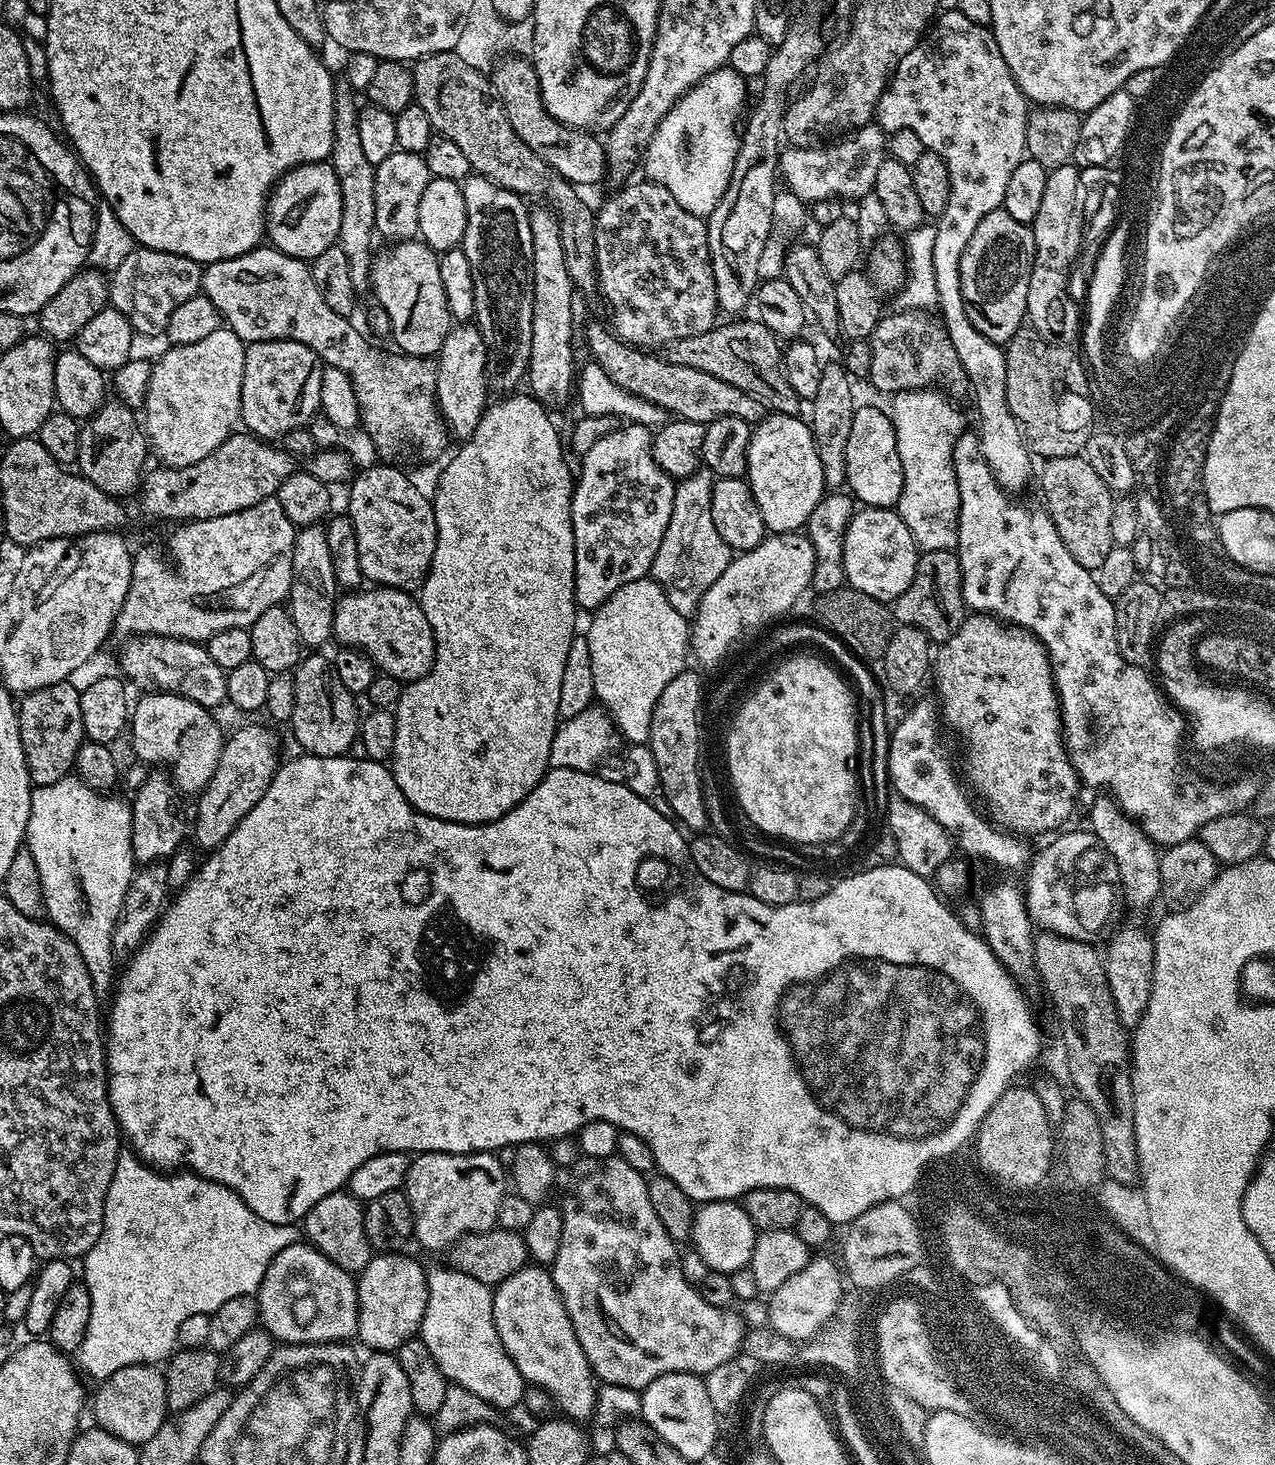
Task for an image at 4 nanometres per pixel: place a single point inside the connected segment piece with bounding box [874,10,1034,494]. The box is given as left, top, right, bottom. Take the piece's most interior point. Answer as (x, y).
(954, 90)

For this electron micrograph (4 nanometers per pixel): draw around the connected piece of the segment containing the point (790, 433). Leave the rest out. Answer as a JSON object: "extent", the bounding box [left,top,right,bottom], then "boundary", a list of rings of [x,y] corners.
{"extent":[746,415,826,533],"boundary":[[[765,415],[755,425],[748,447],[748,470],[746,479],[752,488],[754,502],[758,502],[758,510],[762,514],[762,522],[769,533],[798,532],[807,525],[810,514],[814,514],[814,506],[826,495],[822,462],[818,458],[816,439],[812,437],[812,429],[803,424],[800,416]]]}

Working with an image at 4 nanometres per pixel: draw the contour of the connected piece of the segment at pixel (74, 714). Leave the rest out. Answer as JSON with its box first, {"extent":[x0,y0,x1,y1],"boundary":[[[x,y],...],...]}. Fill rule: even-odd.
{"extent":[19,682,86,785],"boundary":[[[65,682],[34,690],[19,701],[20,733],[33,785],[53,784],[75,769],[78,750],[86,743],[80,693],[79,687]]]}

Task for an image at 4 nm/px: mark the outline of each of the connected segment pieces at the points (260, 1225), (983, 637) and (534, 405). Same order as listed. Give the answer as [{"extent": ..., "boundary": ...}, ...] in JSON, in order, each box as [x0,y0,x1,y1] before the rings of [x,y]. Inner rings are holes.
[{"extent":[78,1151,301,1382],"boundary":[[[121,1151],[116,1163],[116,1173],[110,1182],[110,1190],[106,1190],[102,1234],[82,1260],[82,1264],[84,1264],[82,1282],[90,1294],[90,1326],[86,1326],[86,1338],[82,1338],[82,1346],[78,1353],[79,1371],[85,1377],[93,1376],[93,1381],[99,1382],[110,1374],[114,1374],[114,1370],[118,1370],[122,1366],[160,1362],[156,1360],[167,1361],[177,1351],[178,1326],[182,1326],[182,1322],[186,1318],[191,1318],[194,1314],[209,1314],[213,1308],[222,1306],[222,1302],[230,1302],[230,1298],[250,1296],[259,1292],[260,1283],[264,1280],[270,1262],[287,1244],[297,1243],[301,1236],[301,1229],[297,1225],[275,1224],[260,1218],[233,1188],[227,1188],[224,1184],[208,1180],[205,1176],[198,1176],[187,1170],[176,1170],[171,1174],[165,1174],[163,1171],[145,1164],[135,1152]]]},{"extent":[934,614,1082,838],"boundary":[[[972,614],[949,640],[943,641],[941,648],[944,649],[941,652],[939,649],[934,660],[936,692],[940,695],[938,708],[943,723],[947,727],[949,724],[953,734],[964,743],[962,776],[967,787],[984,799],[987,815],[1009,832],[1033,838],[1039,832],[1051,833],[1059,829],[1059,824],[1071,814],[1076,804],[1082,781],[1076,775],[1076,767],[1068,759],[1068,748],[1064,745],[1060,695],[1056,692],[1052,660],[1044,643],[1023,628],[1009,626],[983,614]]]},{"extent":[390,394,578,824],"boundary":[[[508,394],[495,404],[489,403],[485,407],[482,418],[478,422],[478,426],[474,430],[474,434],[467,437],[463,441],[464,446],[457,450],[456,457],[445,466],[440,472],[440,477],[436,480],[436,493],[431,493],[430,499],[432,509],[434,510],[434,522],[436,523],[436,545],[434,546],[434,558],[430,562],[430,570],[428,577],[424,579],[424,584],[421,586],[418,593],[420,601],[420,609],[422,614],[426,614],[426,622],[430,622],[430,630],[434,634],[434,642],[436,643],[436,657],[434,658],[434,666],[421,680],[413,680],[403,685],[400,700],[394,709],[396,717],[396,734],[394,740],[394,750],[390,767],[392,777],[398,782],[398,790],[402,790],[402,794],[406,794],[406,798],[412,803],[416,811],[433,816],[439,820],[449,820],[455,824],[489,824],[495,820],[500,820],[510,810],[517,808],[531,792],[536,789],[538,782],[544,777],[545,772],[549,771],[550,765],[550,750],[552,743],[556,737],[556,729],[558,721],[561,719],[559,714],[559,700],[562,698],[562,678],[563,671],[566,670],[567,655],[570,653],[571,642],[578,635],[576,629],[576,612],[578,613],[578,605],[576,602],[576,587],[574,586],[574,530],[572,529],[572,489],[574,487],[574,472],[568,469],[568,460],[564,457],[565,445],[560,445],[560,432],[556,429],[556,424],[551,420],[549,409],[545,408],[535,396],[531,394]]]}]

